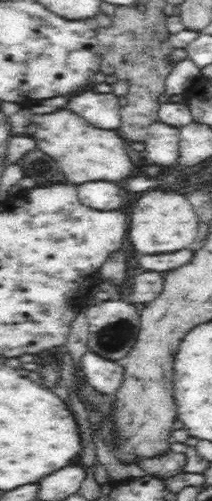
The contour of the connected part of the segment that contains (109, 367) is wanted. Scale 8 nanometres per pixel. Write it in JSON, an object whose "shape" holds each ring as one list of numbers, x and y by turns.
{"shape":[[87,351,80,362,85,384,103,394,115,394,123,382,123,368,91,351]]}

